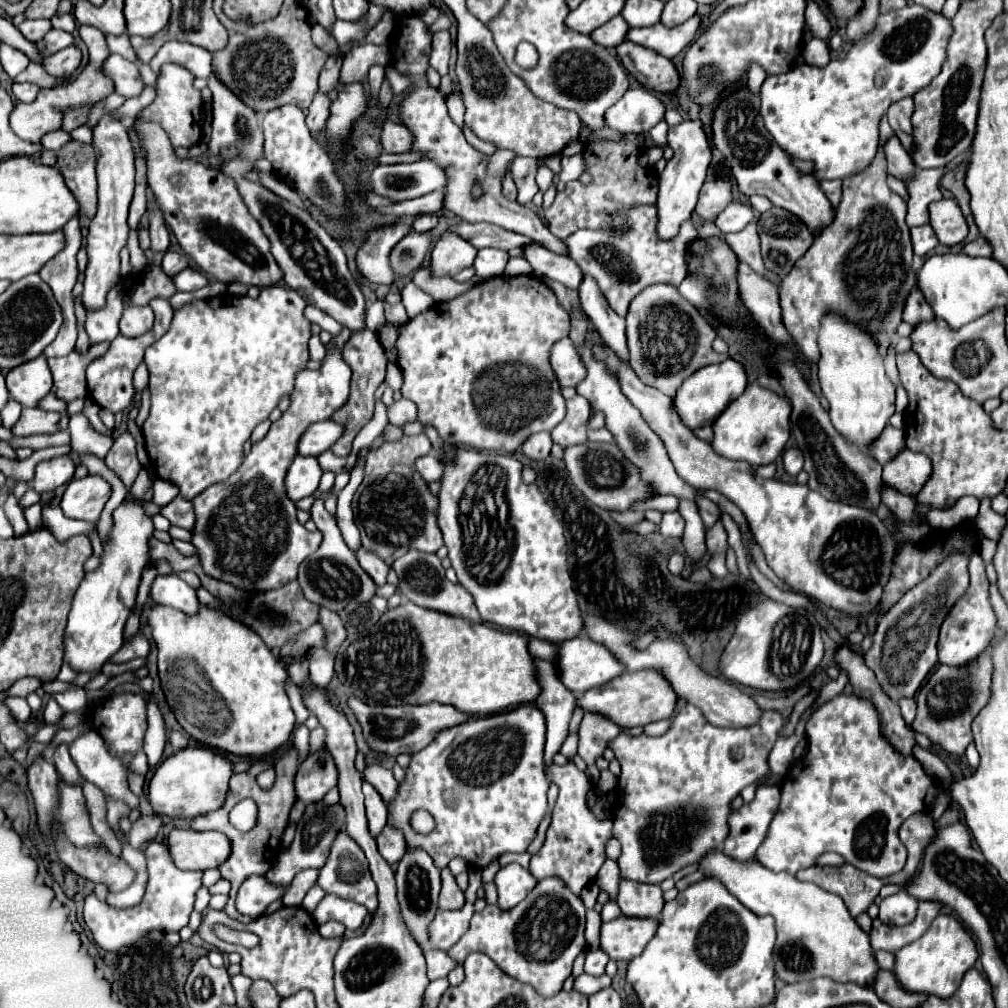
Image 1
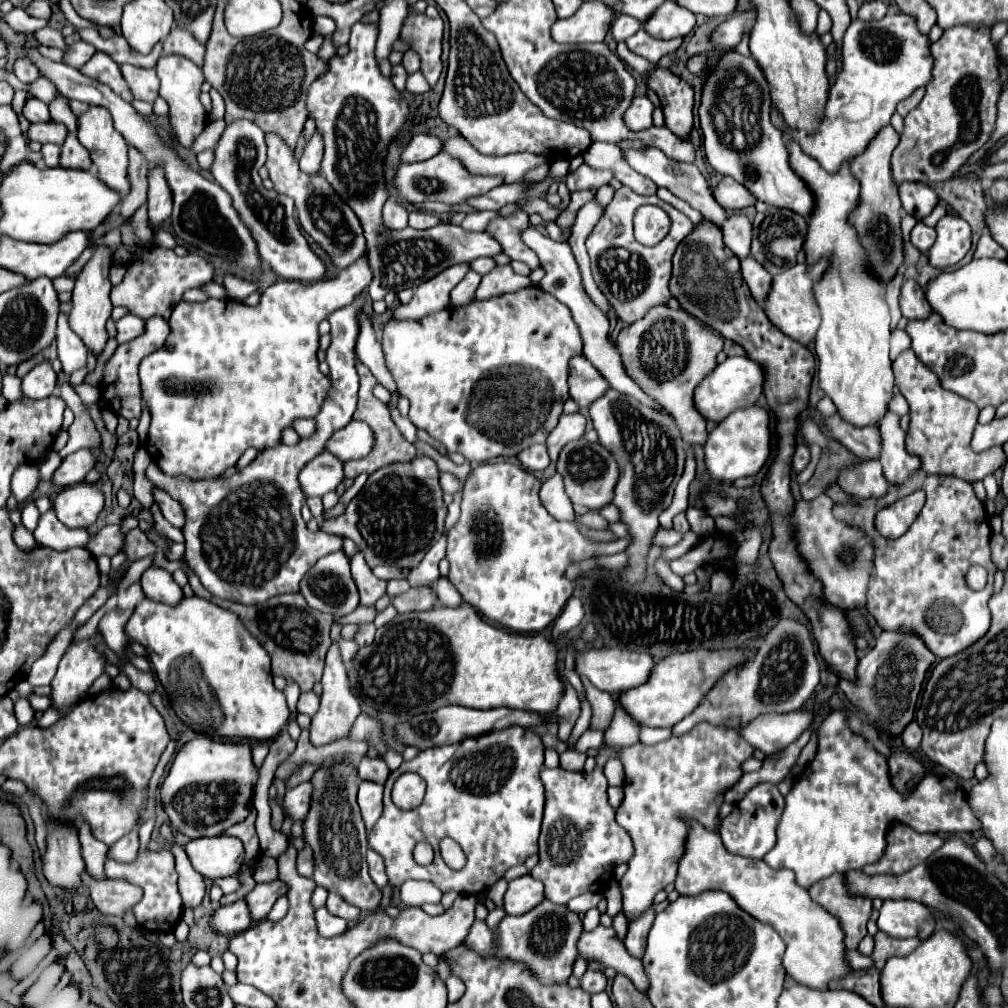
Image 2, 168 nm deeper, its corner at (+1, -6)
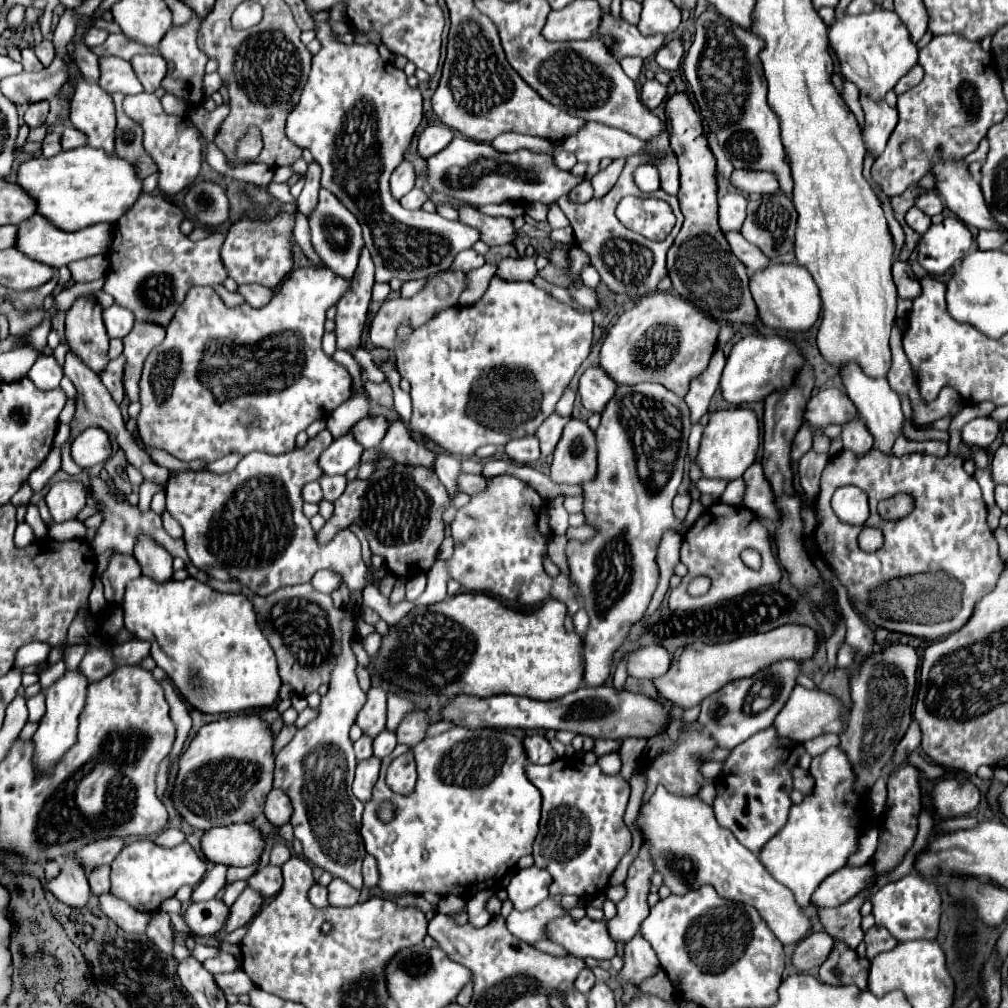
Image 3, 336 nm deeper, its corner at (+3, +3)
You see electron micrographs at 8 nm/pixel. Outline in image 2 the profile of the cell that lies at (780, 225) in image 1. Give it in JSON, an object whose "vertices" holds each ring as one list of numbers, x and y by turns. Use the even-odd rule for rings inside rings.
{"vertices":[[768,208,766,212,758,212,754,218,752,258,758,260,772,276,776,276,796,264,796,256,804,246,806,234,808,234,808,220,792,210]]}

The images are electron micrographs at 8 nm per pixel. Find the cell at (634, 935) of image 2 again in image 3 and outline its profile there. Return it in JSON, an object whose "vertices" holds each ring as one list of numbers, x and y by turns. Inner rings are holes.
{"vertices":[[640,933,630,943,626,943,624,961,626,961,624,969,620,973,616,973,616,979,626,981,634,987,638,987,646,979,654,977,660,969,654,949,650,947,650,943,646,943,646,939,640,937]]}

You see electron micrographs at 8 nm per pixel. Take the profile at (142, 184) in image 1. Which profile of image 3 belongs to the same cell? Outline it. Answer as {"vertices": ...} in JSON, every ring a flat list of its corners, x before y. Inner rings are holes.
{"vertices":[[114,93,112,99,114,99,114,105,116,105,116,119,118,119,116,143,114,143,116,155,122,155,122,159,128,159,130,163,134,163,138,167,140,177,148,177,148,175,156,173,156,163,146,153,146,149,142,145,142,137,144,137,142,127,138,127,138,123,132,121,122,109,124,95]]}

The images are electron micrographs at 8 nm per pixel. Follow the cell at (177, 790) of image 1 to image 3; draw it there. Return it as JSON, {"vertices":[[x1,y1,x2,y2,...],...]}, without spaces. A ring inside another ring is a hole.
{"vertices":[[236,713,232,717,222,717,214,723,204,725,196,737,190,741,188,749,180,755,178,761,178,777,172,791,172,801,176,811,188,821,192,827,208,831,220,825,232,823,250,823,264,811,266,795,272,789,272,773,274,773,274,733,270,723,262,721,256,715]]}

